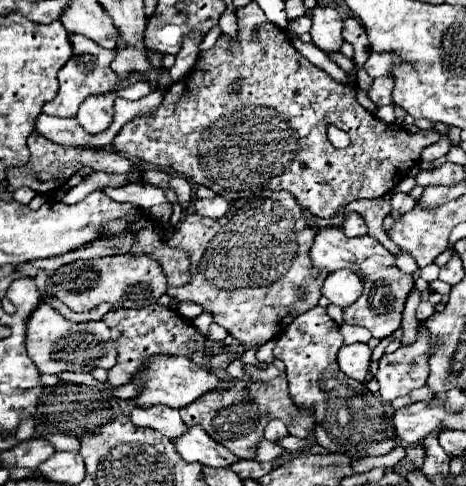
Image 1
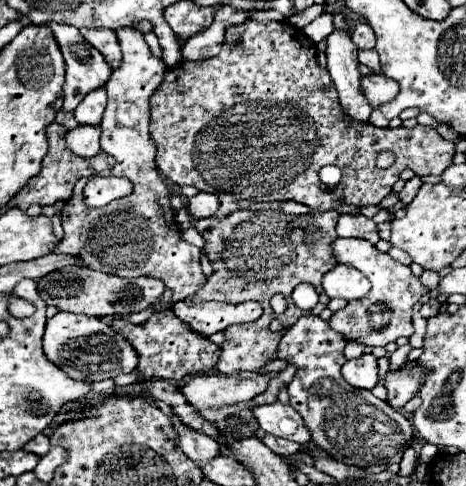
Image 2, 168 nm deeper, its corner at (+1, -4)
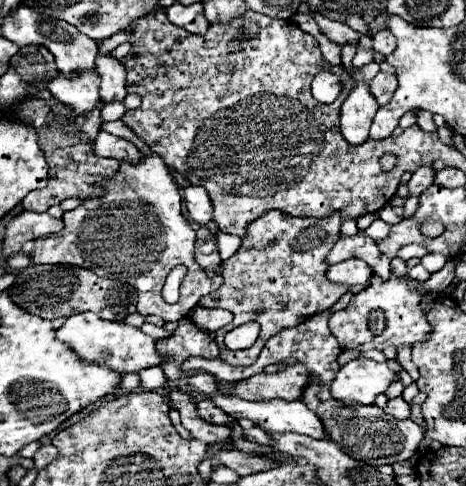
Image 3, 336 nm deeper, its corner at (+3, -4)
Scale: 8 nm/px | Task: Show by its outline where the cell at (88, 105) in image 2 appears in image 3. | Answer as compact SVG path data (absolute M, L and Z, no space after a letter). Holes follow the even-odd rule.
M97 72L89 74L75 74L71 78L59 76L57 80L49 82L49 92L55 100L69 106L79 114L87 114L101 104L99 96L99 76Z

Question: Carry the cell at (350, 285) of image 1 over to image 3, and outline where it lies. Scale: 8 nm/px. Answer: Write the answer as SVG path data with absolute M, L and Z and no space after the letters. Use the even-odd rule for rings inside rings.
M343 260L327 270L327 278L333 284L347 284L347 286L365 284L369 276L371 276L371 266L365 264L363 260Z

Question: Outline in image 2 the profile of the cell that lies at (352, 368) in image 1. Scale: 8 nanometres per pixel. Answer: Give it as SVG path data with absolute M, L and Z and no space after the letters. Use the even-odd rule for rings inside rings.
M363 354L361 358L347 360L343 366L343 378L353 386L353 388L365 388L373 390L379 382L379 368L377 368L377 358L373 354Z

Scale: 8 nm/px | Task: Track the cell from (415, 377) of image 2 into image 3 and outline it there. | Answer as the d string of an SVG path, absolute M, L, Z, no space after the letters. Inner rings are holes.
M397 396L397 398L391 398L387 404L385 404L385 408L383 408L387 414L391 414L393 418L397 418L397 420L403 420L403 418L409 418L409 412L411 412L411 408L409 408L409 404L401 398L401 396Z

